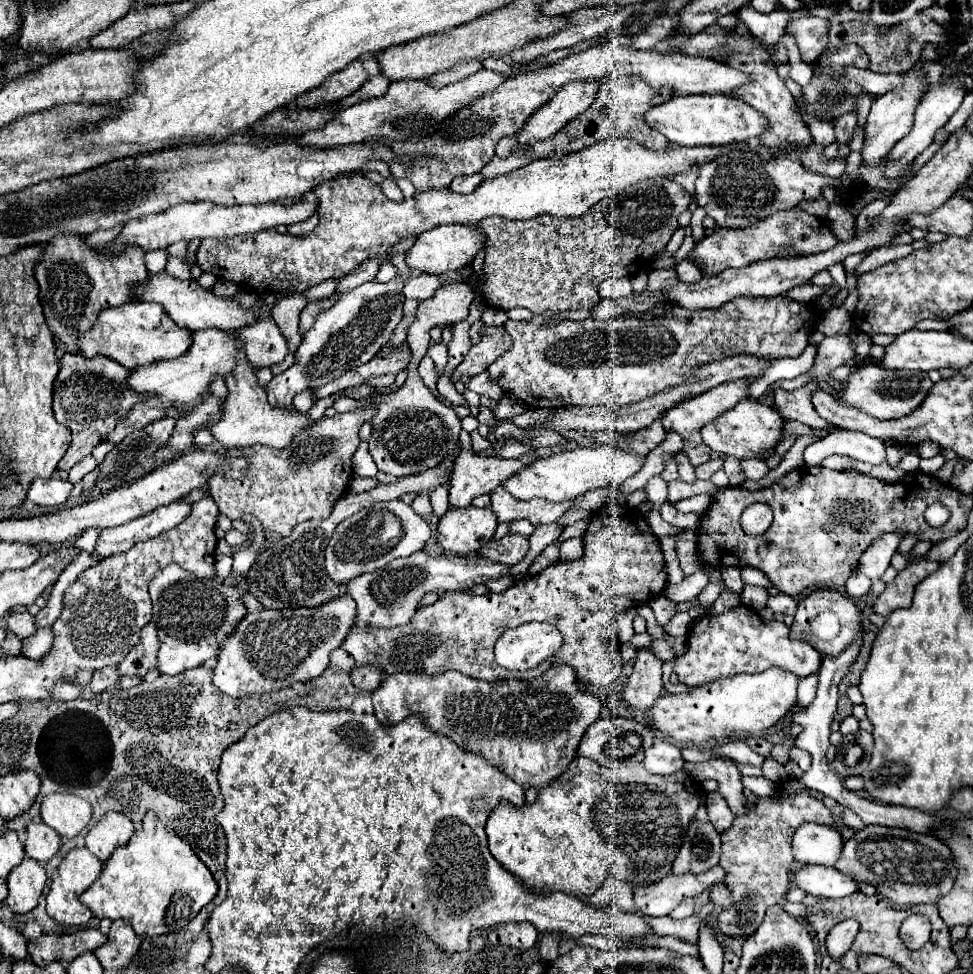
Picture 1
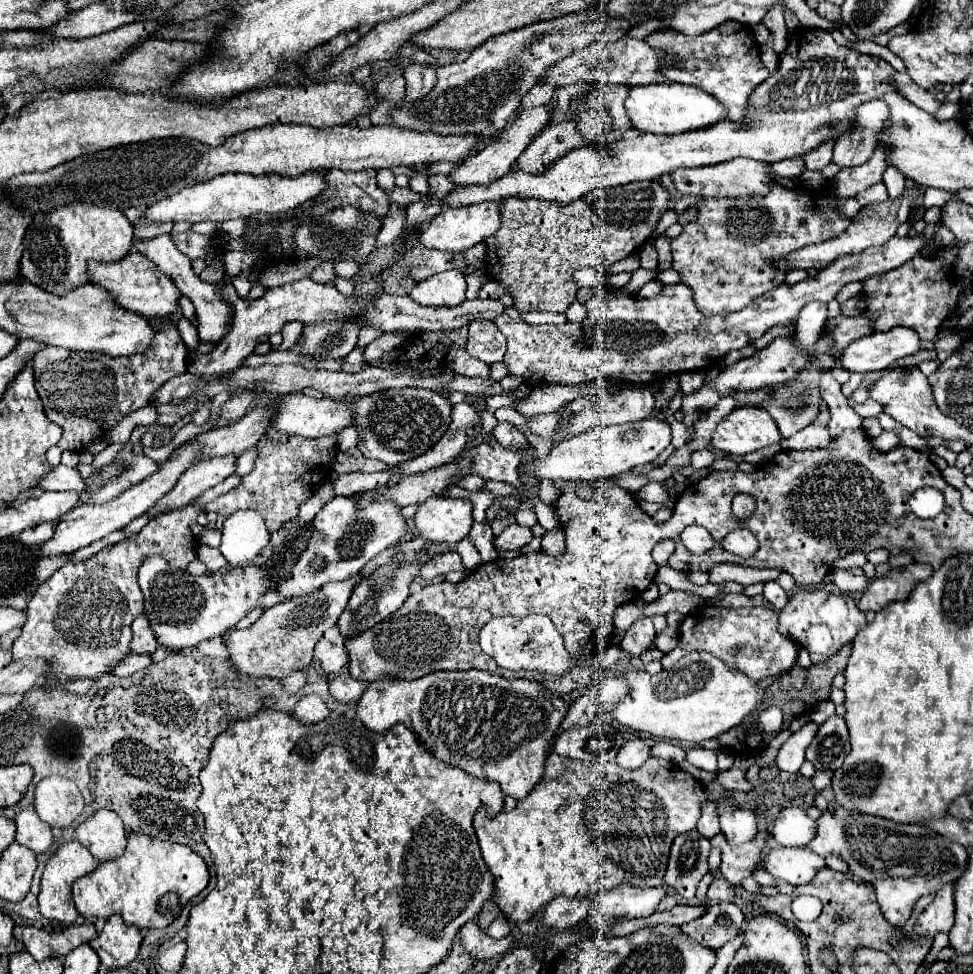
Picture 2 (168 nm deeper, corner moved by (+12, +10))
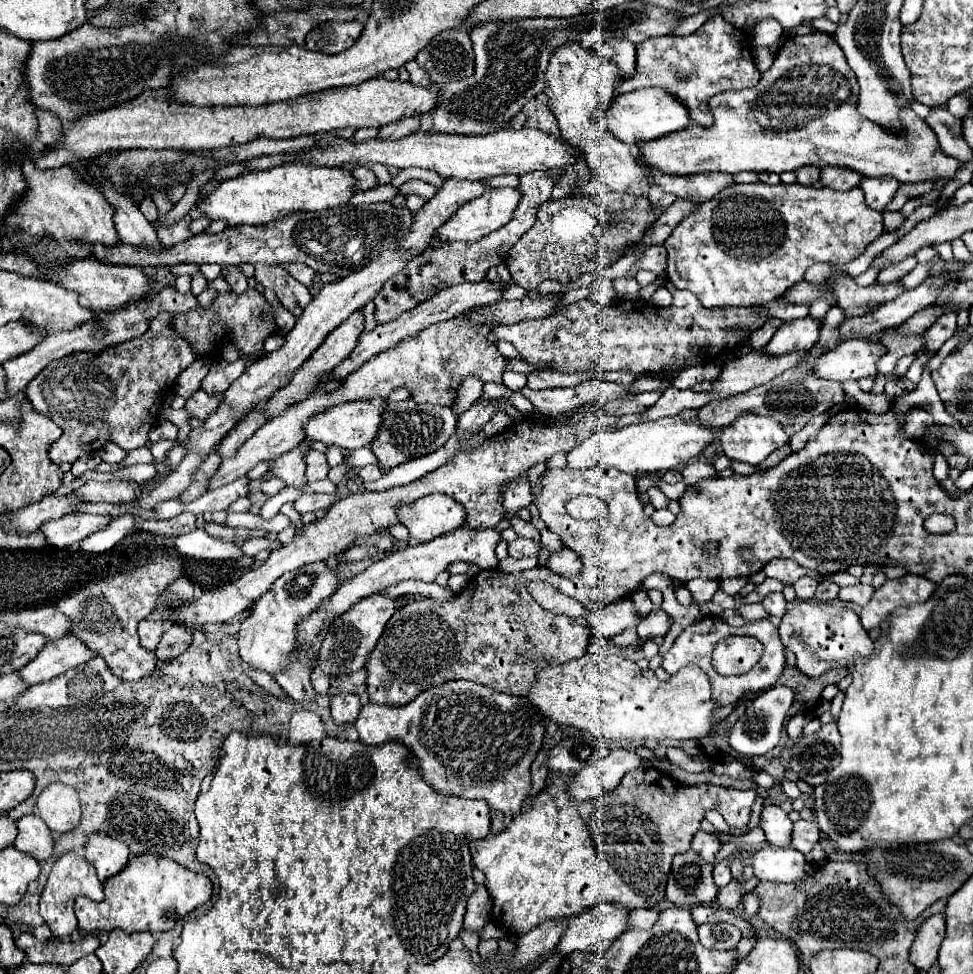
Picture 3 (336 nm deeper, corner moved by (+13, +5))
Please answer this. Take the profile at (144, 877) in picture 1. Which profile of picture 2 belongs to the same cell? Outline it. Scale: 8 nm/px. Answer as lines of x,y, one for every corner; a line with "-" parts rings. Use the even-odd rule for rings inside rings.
128,832
128,844
124,848
124,854
108,862
102,862
94,872
78,878
72,884
72,896
82,916
108,918
112,914
120,914
126,924
142,930
142,928
164,928
170,922
174,922
180,916
182,908
194,896
198,896
206,888
206,884
208,884
206,864
188,846
168,842
168,840
158,840
148,834
140,834
140,832

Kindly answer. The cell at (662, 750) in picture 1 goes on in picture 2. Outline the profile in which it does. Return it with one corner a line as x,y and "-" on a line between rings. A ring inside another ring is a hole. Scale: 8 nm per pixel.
634,738
634,740
628,740
628,742
620,748
620,752
618,752
618,756
616,756
616,762
618,762
618,766
622,766
622,768
634,770
634,768
642,766
642,764
652,756
650,752
652,752
650,742
642,740
642,738

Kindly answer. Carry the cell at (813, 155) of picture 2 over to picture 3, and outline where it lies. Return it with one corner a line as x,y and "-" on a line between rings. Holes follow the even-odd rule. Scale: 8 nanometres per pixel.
801,167
799,171
795,171
795,175
797,175
797,183
807,187
819,181
819,167

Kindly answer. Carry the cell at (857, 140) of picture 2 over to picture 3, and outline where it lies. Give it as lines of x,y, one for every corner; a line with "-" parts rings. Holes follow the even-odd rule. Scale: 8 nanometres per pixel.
823,167
821,169
821,179
819,183
823,187
831,187
835,191
849,191
859,185
861,175
855,175
855,171
847,171
845,167

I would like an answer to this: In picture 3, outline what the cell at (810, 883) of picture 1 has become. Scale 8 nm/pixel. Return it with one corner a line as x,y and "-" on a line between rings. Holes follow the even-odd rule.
763,847
751,857
751,867
759,881
797,883
805,875
805,855
793,847

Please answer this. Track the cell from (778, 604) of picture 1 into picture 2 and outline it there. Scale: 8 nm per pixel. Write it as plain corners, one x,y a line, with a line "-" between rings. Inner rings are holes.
766,582
764,584
764,598
776,608
776,610
782,610
788,602
788,596
786,592
776,584
776,582

